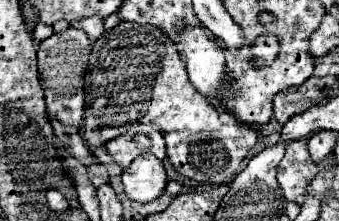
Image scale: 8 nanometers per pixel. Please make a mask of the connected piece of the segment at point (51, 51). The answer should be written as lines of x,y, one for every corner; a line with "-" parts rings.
69,28
61,34
53,34
39,42
37,64
41,72
41,88
45,92
47,118
61,122
63,126
81,126
83,118
83,74
87,68
87,56
91,52
91,42
83,30

